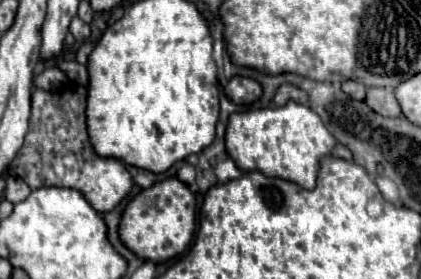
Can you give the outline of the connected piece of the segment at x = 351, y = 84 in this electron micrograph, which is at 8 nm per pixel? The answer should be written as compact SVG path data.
M347 80L347 82L343 82L343 92L355 100L363 100L367 94L367 86L357 80Z

